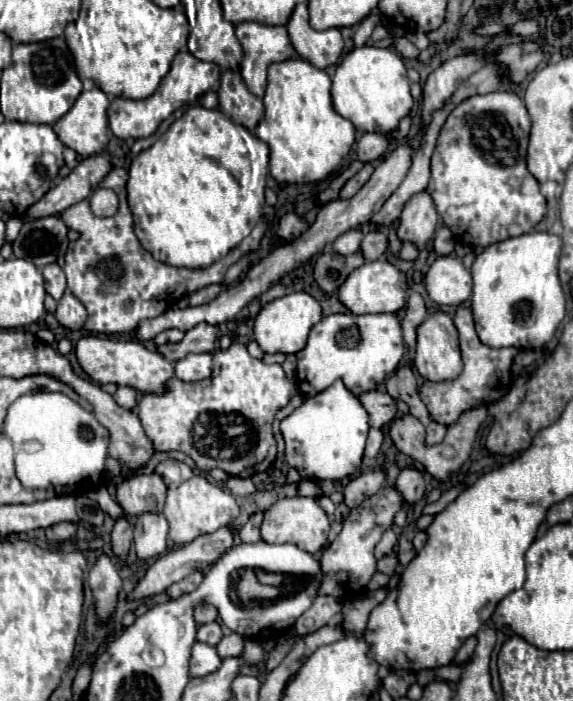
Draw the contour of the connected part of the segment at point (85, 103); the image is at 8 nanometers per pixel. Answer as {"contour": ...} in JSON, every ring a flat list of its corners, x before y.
{"contour":[[100,88,84,90,68,114,52,124,58,138,80,156,92,156,108,144,108,96]]}

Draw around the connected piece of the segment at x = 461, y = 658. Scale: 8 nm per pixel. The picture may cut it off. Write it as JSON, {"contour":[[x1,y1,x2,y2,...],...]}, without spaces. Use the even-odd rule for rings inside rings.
{"contour":[[471,637,460,647,456,656,453,660,453,664,464,664,472,656,474,649,477,645,477,640,475,637]]}

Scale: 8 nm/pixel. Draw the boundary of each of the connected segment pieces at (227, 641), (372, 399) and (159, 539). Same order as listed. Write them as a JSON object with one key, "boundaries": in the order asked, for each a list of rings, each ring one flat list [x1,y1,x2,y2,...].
{"boundaries":[[[236,632,224,636,220,642,218,642,218,654,222,658,232,658,232,656,240,656,242,650,244,650,244,638]],[[372,390,368,394,362,394,360,402,370,416,372,428,382,428,396,418,396,400,390,398,386,392]],[[142,514,134,524,134,548,138,558,148,560,166,552,168,520,164,514]]]}

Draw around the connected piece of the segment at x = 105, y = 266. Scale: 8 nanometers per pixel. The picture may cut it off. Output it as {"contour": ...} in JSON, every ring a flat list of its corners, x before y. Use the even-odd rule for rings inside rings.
{"contour":[[112,168,108,176,100,182,100,188,114,190,118,196,118,210,110,218,98,218,94,216,90,202,78,202,64,210,60,218,70,230,76,230,80,234,78,240,70,242,66,252,66,264,64,274,68,278,70,292,86,306,88,310,88,322,84,328,88,332,102,332,102,334,116,334,116,332,132,332,140,320,154,318,162,314,164,310,172,308,178,298,190,296,192,292,206,288,210,284,222,282,226,270,238,262,240,258,251,251,257,251,260,245,256,237,246,237,238,248,230,250,220,262,214,262,208,268,202,270,190,270,190,268,174,268,168,264,162,264,154,260,136,240,136,234,132,230,132,212,126,202,126,180,128,172,124,168],[132,302,130,310,124,310,124,304]]}

